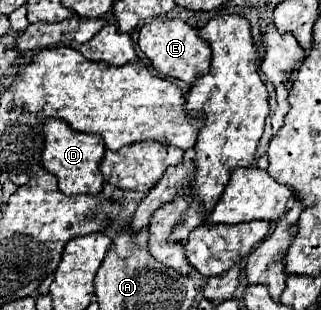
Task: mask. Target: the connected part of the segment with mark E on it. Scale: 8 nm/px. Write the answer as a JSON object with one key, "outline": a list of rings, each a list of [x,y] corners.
{"outline":[[[150,19],[142,25],[138,33],[138,47],[142,53],[150,59],[150,63],[160,71],[162,77],[180,79],[184,83],[192,83],[196,77],[206,75],[210,67],[210,47],[208,43],[198,35],[196,29],[192,29],[188,23],[180,19]]]}

